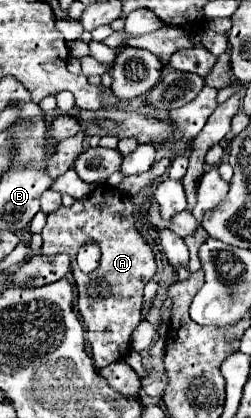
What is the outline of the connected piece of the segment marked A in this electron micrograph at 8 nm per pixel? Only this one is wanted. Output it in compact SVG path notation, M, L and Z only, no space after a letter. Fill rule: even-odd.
M108 184L100 186L90 194L88 200L78 200L70 208L60 206L48 214L41 236L42 254L70 254L72 274L78 290L76 306L86 324L94 366L102 370L104 366L126 358L130 352L130 334L140 324L144 284L156 274L154 252L134 228L134 204L130 198ZM86 240L96 240L102 250L100 266L90 274L84 274L76 264L76 252Z

